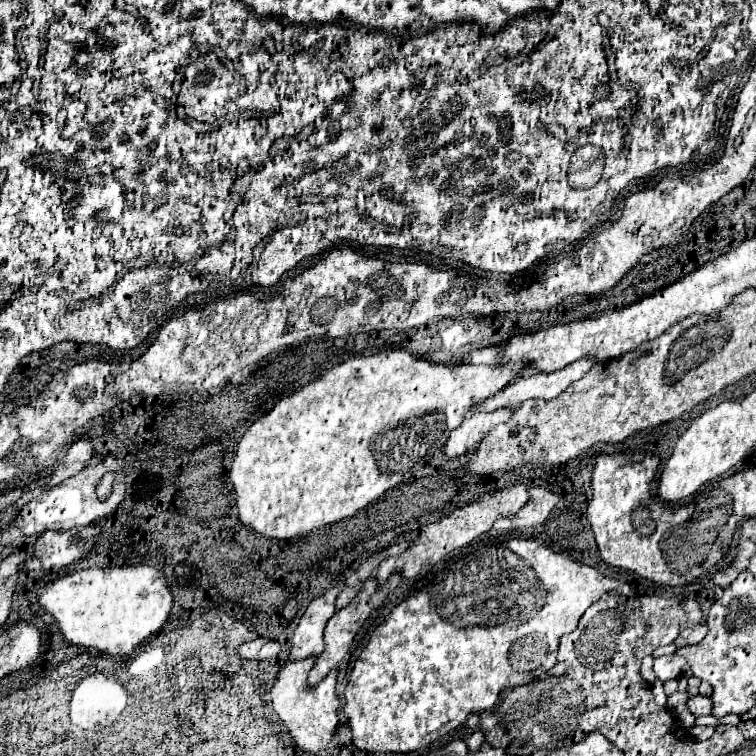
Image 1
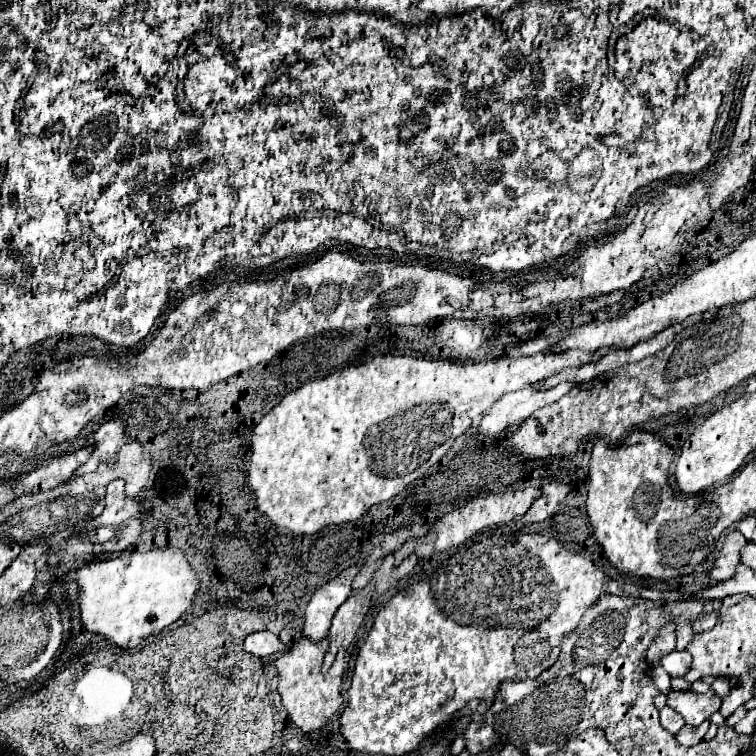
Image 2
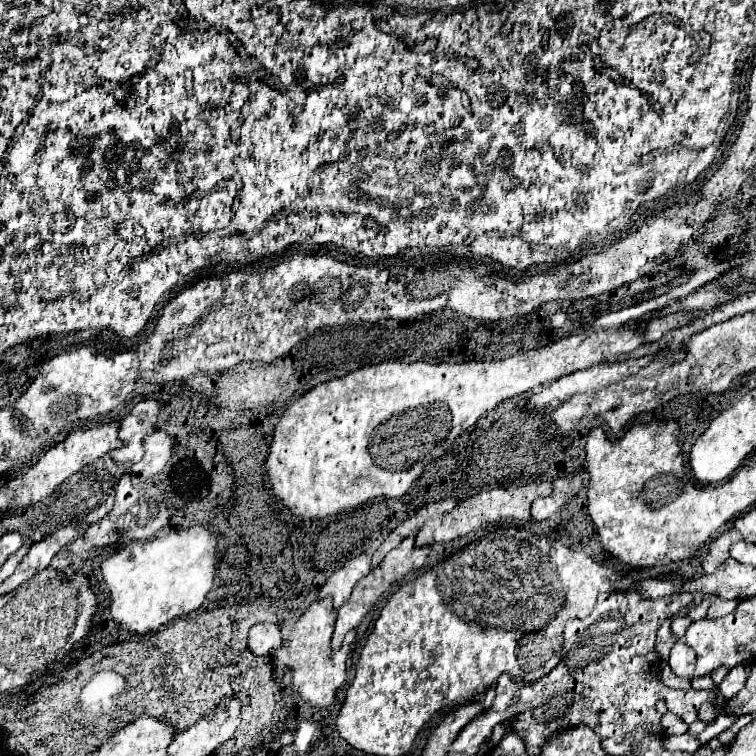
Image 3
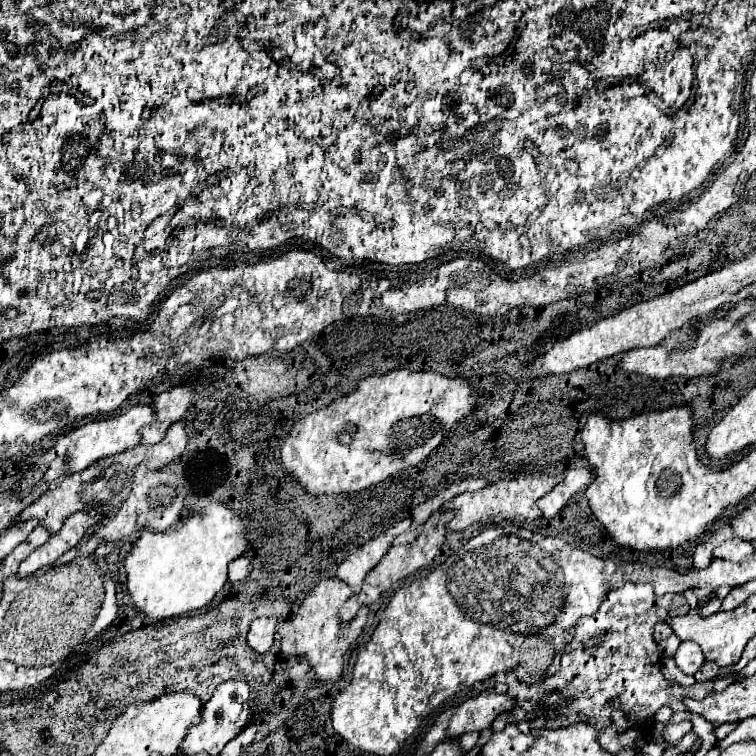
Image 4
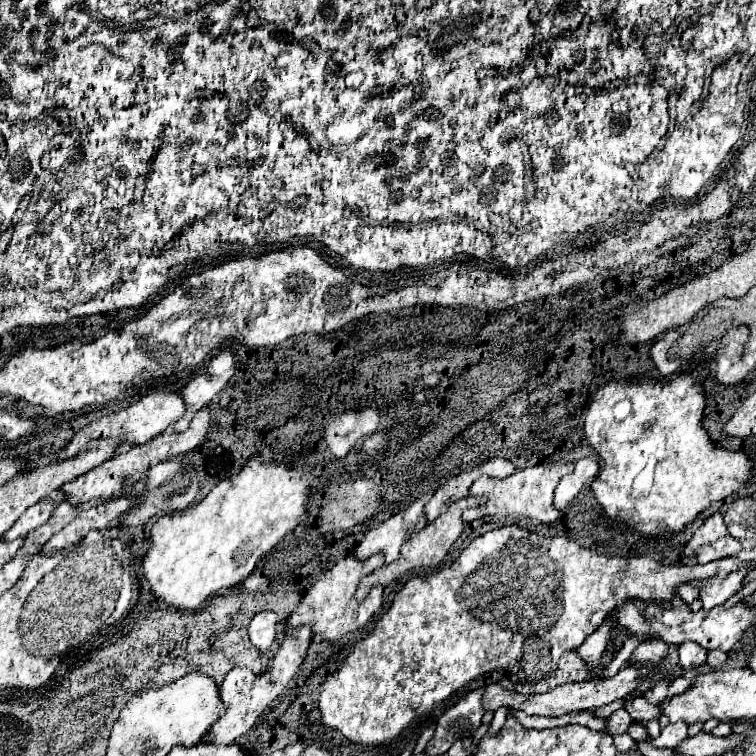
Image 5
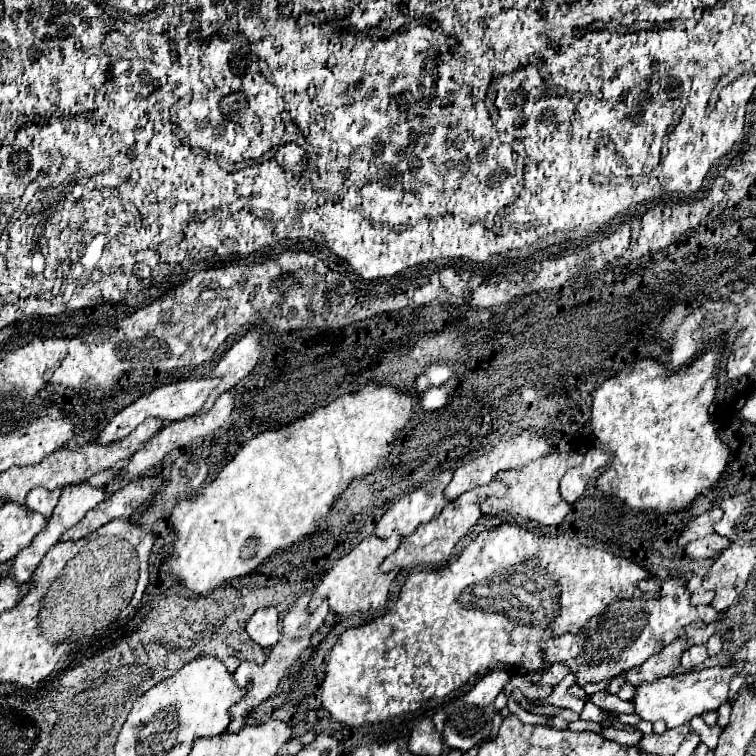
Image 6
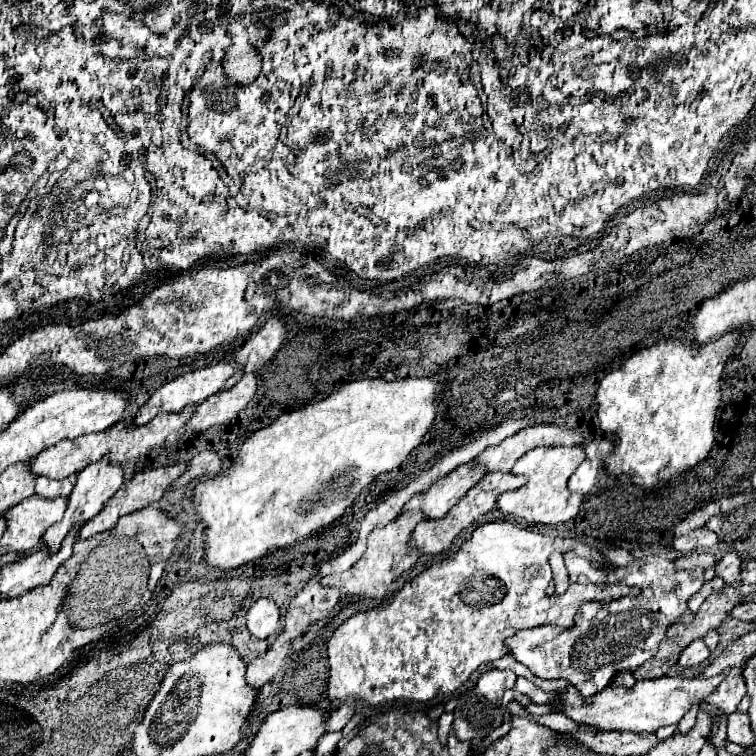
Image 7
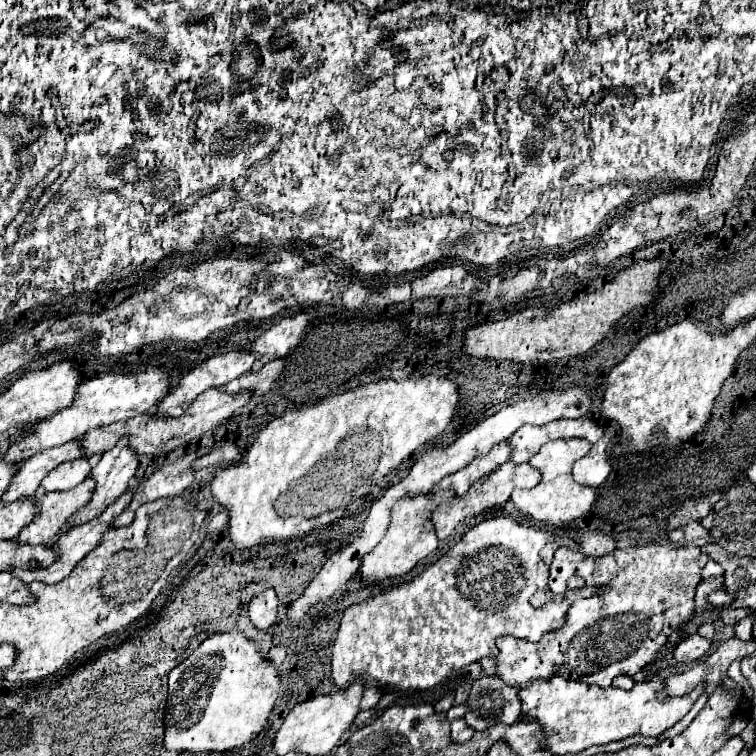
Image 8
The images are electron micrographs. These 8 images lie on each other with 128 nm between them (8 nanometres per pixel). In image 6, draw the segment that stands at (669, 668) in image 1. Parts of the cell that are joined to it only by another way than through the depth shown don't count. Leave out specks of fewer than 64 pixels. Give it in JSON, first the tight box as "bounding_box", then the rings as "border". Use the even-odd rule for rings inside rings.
{"bounding_box":[682,646,708,670],"border":[[[692,646],[684,652],[682,656],[682,666],[688,670],[688,668],[694,668],[694,666],[700,666],[704,660],[708,658],[708,652],[706,652],[706,646]]]}

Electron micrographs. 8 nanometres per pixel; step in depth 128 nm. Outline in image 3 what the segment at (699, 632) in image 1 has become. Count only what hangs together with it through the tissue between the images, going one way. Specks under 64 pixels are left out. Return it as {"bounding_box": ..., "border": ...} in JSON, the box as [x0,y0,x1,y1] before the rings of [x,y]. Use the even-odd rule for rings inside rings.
{"bounding_box":[708,598,740,620],"border":[[[716,598],[716,602],[710,606],[710,610],[708,610],[708,618],[712,618],[712,620],[716,620],[716,618],[722,618],[722,616],[726,616],[726,614],[730,614],[736,606],[738,606],[738,602],[740,602],[740,598],[736,598],[736,600],[724,600],[724,598]]]}

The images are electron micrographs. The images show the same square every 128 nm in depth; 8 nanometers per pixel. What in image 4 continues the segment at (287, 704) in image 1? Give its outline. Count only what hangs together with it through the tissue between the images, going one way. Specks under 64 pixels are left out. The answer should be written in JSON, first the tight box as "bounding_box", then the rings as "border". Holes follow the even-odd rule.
{"bounding_box":[280,578,368,682],"border":[[[324,578],[316,588],[310,590],[310,594],[304,598],[300,610],[296,616],[288,618],[282,628],[280,628],[280,638],[282,638],[282,652],[300,656],[304,654],[310,666],[316,670],[316,674],[326,680],[326,682],[336,682],[342,676],[342,662],[344,654],[351,651],[356,645],[356,638],[360,636],[366,616],[368,616],[368,606],[362,606],[358,614],[352,618],[348,626],[342,624],[340,618],[340,606],[352,596],[352,588],[340,580],[340,578]]]}

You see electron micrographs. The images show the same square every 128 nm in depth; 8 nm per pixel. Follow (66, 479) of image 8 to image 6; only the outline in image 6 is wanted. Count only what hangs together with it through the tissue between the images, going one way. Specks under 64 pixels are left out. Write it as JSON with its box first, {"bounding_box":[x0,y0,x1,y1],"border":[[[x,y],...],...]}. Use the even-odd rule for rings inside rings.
{"bounding_box":[26,486,62,516],"border":[[[36,486],[32,488],[32,492],[28,492],[28,498],[26,498],[26,504],[28,508],[32,508],[34,512],[40,512],[44,516],[50,516],[54,506],[58,504],[58,498],[62,494],[62,488],[56,488],[56,490],[46,490],[42,486]]]}

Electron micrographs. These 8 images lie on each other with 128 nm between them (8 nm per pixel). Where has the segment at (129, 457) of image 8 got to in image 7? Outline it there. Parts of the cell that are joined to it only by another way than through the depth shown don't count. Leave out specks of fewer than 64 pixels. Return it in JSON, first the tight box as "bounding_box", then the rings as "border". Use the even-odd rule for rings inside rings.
{"bounding_box":[44,454,124,548],"border":[[[106,454],[102,460],[98,460],[98,462],[90,464],[90,466],[86,466],[86,468],[78,474],[78,482],[76,482],[76,486],[74,486],[74,490],[72,490],[72,494],[70,494],[70,502],[68,502],[68,508],[66,508],[66,512],[64,512],[64,518],[48,528],[48,532],[44,534],[44,544],[52,544],[52,548],[56,548],[56,544],[60,544],[60,540],[64,540],[64,536],[66,536],[80,520],[90,520],[90,518],[94,518],[94,516],[104,508],[104,504],[118,492],[118,488],[120,488],[122,484],[124,484],[124,470],[122,470],[118,464],[110,464],[108,454]]]}

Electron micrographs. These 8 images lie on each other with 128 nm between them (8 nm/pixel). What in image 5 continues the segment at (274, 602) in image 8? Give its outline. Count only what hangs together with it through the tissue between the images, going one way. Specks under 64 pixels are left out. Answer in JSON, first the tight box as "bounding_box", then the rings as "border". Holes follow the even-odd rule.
{"bounding_box":[248,610,278,652],"border":[[[264,610],[264,612],[258,612],[248,626],[250,642],[262,652],[266,652],[276,638],[276,622],[278,622],[278,616],[270,610]]]}

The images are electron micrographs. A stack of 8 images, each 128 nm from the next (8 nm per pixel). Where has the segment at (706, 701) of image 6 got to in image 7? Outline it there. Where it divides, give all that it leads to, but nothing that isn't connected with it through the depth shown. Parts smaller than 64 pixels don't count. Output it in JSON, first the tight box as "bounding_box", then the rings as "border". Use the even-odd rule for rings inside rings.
{"bounding_box":[516,674,724,734],"border":[[[724,674],[712,676],[712,678],[680,678],[680,676],[662,676],[656,680],[638,680],[632,688],[624,686],[608,686],[594,696],[580,696],[580,692],[570,684],[564,692],[544,692],[536,688],[530,680],[518,678],[516,680],[516,690],[532,700],[532,704],[560,704],[562,714],[566,714],[570,720],[582,726],[590,726],[602,732],[634,732],[634,734],[644,734],[644,732],[656,732],[662,726],[668,724],[678,724],[682,716],[690,710],[694,702],[702,702],[710,692],[718,688],[718,684],[724,680]]]}

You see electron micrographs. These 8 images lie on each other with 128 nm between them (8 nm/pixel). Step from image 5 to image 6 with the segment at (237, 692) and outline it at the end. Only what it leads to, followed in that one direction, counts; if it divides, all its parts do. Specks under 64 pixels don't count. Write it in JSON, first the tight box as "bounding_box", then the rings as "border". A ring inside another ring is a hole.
{"bounding_box":[232,592,328,718],"border":[[[306,592],[306,594],[296,602],[296,606],[284,616],[284,620],[282,620],[282,638],[280,638],[280,642],[268,652],[266,662],[264,662],[264,664],[244,662],[244,664],[240,664],[238,670],[234,672],[236,682],[246,688],[246,696],[232,706],[232,718],[238,718],[238,716],[242,716],[242,714],[246,714],[246,712],[256,710],[264,700],[270,698],[270,694],[276,692],[278,682],[280,682],[280,678],[284,676],[284,672],[298,660],[300,652],[310,644],[310,636],[314,634],[314,630],[322,626],[324,618],[326,618],[326,614],[328,614],[328,602],[324,600],[320,608],[316,608],[314,612],[308,612],[310,594],[312,594],[312,592]]]}

